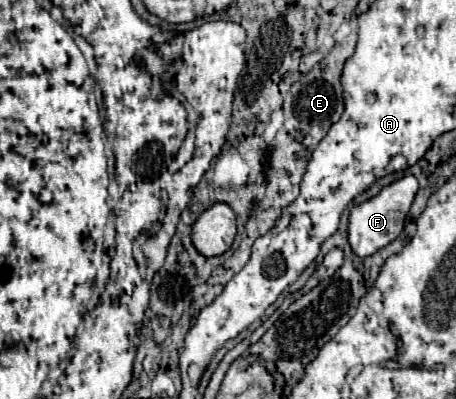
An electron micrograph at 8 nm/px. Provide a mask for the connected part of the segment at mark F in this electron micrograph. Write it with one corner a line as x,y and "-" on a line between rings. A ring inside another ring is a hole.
403,176
387,186
381,188
381,192
377,196
373,196
371,200
357,204
351,208
349,214
349,244
353,248
353,252
361,258
375,254
379,248
391,244
401,232
403,232
403,222
405,216
409,212
409,206
415,198
419,190
419,182
415,176

